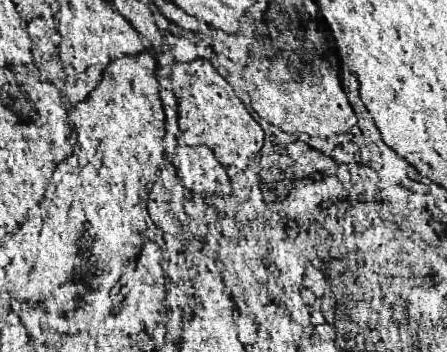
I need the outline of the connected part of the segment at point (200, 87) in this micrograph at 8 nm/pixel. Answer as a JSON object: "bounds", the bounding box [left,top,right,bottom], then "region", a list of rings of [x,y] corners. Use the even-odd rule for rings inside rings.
{"bounds":[170,59,264,169],"region":[[[206,59],[176,63],[170,81],[178,99],[182,143],[186,147],[210,147],[222,165],[246,169],[264,143],[264,131],[244,109],[242,101],[228,81],[218,73],[218,69]]]}

